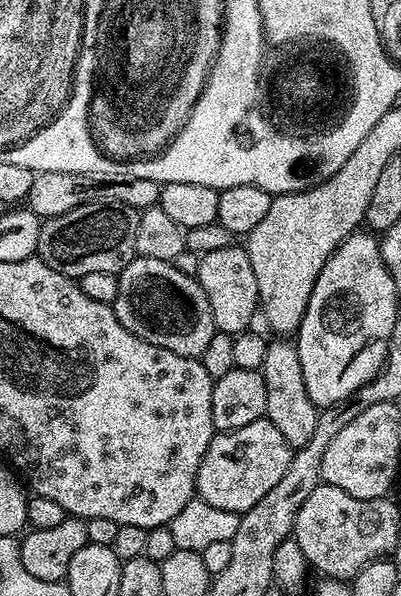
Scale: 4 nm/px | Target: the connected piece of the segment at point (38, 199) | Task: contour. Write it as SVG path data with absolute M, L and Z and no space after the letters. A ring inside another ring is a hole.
M62 170L53 172L37 172L26 207L35 216L44 220L54 218L58 214L66 214L66 210L74 210L83 204L125 204L137 210L153 207L160 199L160 184L150 178L97 178L70 174Z

